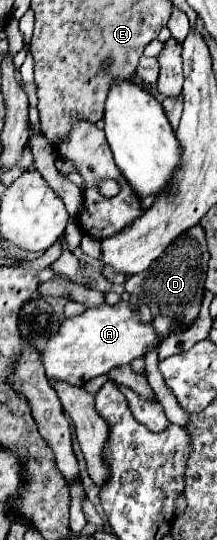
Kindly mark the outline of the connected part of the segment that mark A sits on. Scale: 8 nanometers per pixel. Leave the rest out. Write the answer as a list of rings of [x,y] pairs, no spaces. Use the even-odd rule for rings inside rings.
[[[125,301],[117,303],[115,307],[105,303],[101,307],[85,309],[77,317],[65,319],[59,325],[59,331],[41,351],[41,361],[49,379],[79,387],[97,375],[107,375],[113,367],[127,365],[133,359],[143,357],[151,347],[159,347],[159,337],[151,323],[139,323],[139,313],[133,311]]]

